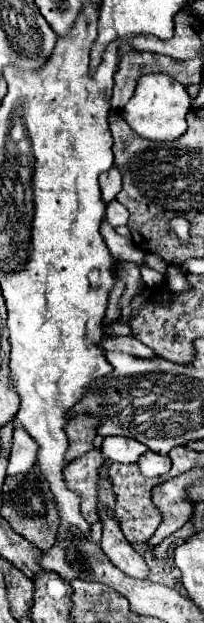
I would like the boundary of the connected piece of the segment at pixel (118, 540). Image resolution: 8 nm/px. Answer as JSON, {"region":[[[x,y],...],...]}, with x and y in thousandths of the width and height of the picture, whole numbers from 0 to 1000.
{"region":[[[490,823],[500,836],[500,884],[510,891],[618,923],[667,929],[725,929],[725,910],[706,897],[647,881],[647,875],[618,868],[578,836],[520,823]]]}

